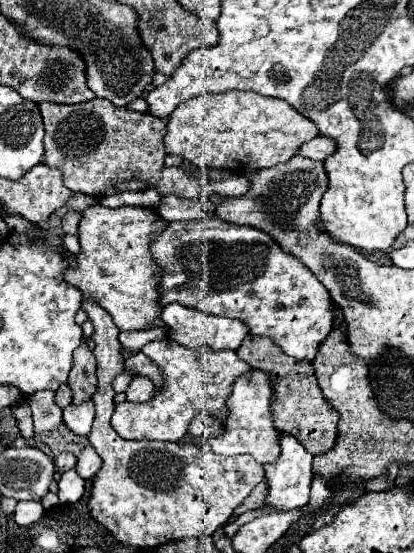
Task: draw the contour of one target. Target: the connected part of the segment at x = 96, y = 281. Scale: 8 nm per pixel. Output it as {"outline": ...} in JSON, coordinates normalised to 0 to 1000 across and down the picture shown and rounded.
{"outline":[[[215,374],[191,403],[191,479],[164,485],[152,495],[155,506],[196,523],[210,541],[229,541],[258,559],[283,595],[345,595],[389,570],[389,552],[379,548],[389,494],[360,461],[360,436],[365,425],[399,414],[399,407],[379,382],[360,385],[360,378],[345,374]]]}

